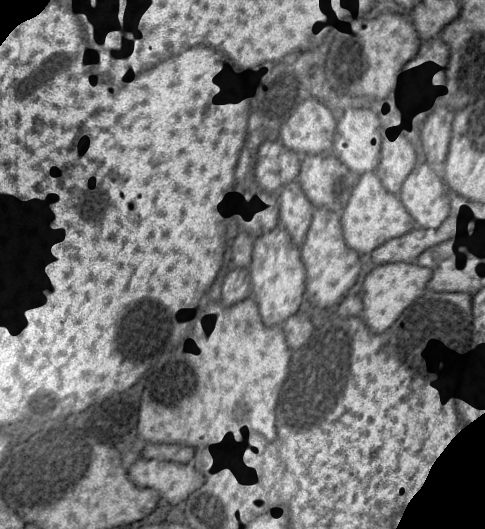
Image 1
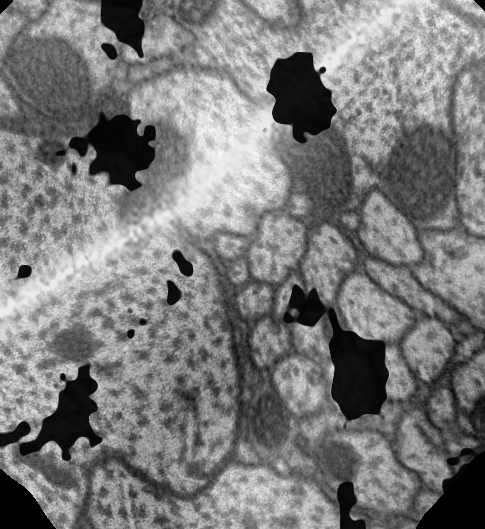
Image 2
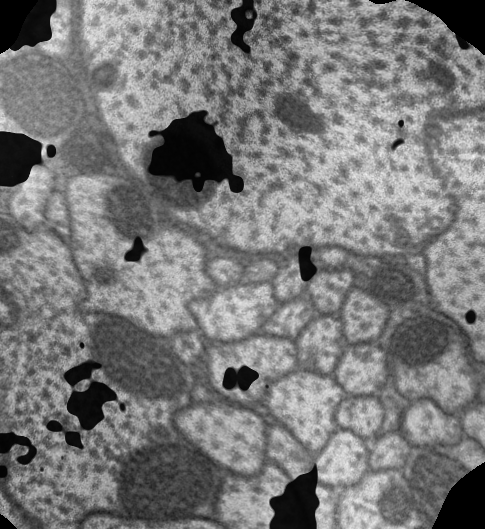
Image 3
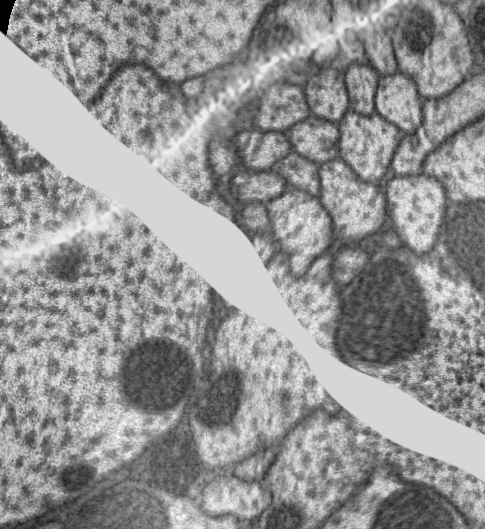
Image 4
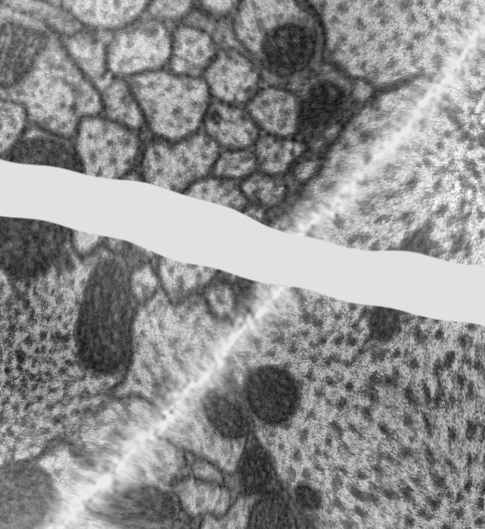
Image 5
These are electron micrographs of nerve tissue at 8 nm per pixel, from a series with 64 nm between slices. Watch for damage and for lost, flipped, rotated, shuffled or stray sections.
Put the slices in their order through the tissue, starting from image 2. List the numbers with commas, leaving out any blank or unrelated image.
2, 1, 5, 3, 4

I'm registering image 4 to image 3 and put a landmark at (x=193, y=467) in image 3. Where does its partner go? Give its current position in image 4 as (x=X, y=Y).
(x=461, y=228)

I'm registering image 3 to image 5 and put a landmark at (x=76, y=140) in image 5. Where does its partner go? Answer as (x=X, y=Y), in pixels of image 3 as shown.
(x=222, y=470)

